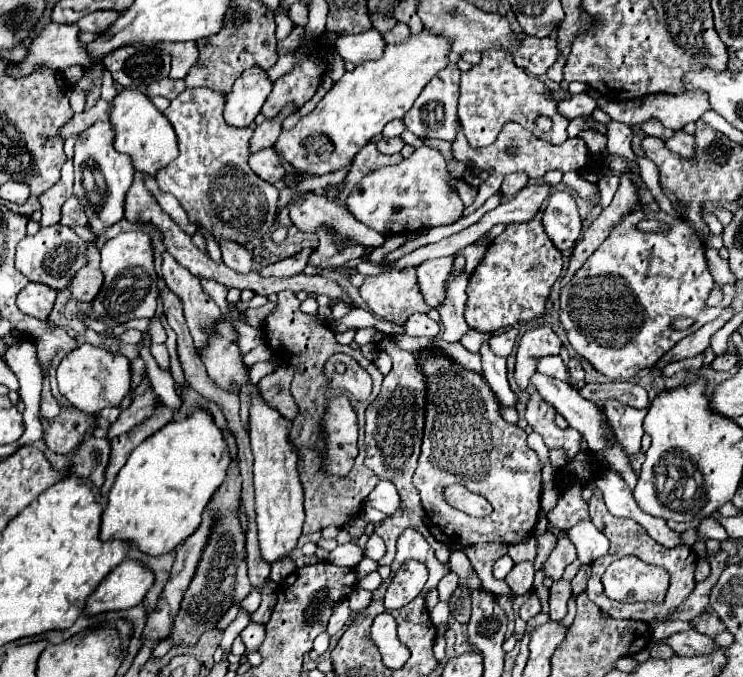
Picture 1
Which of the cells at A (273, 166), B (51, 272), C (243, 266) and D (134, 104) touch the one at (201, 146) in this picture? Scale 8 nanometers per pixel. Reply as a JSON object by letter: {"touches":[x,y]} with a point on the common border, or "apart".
{"A":{"touches":[257,174]},"B":"apart","C":{"touches":[237,244]},"D":{"touches":[176,143]}}

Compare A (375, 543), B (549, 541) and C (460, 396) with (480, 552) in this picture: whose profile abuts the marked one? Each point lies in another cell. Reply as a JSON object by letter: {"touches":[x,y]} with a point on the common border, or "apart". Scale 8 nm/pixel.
{"A":"apart","B":"apart","C":{"touches":[484,542]}}

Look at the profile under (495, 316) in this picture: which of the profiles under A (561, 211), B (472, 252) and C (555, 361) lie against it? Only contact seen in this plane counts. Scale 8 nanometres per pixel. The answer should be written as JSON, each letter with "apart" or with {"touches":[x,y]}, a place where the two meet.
{"A":{"touches":[547,234]},"B":{"touches":[480,260]},"C":"apart"}

